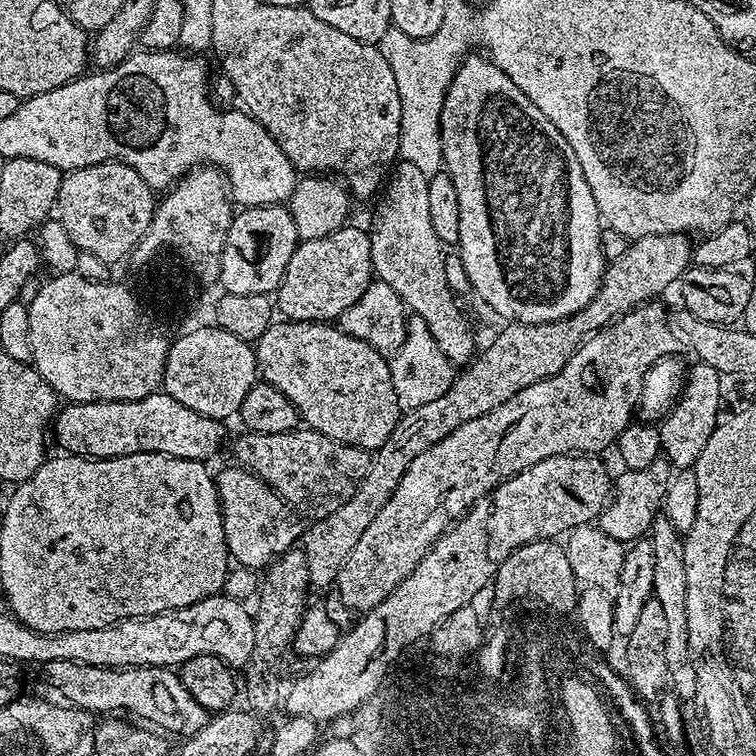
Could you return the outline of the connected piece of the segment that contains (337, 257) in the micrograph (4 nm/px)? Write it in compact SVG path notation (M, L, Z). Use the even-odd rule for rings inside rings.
M345 226L334 230L326 238L301 240L294 254L290 254L290 262L286 265L286 274L282 274L282 282L274 293L274 304L279 315L285 321L323 321L336 322L354 302L367 290L374 279L372 259L370 258L370 238L365 229Z

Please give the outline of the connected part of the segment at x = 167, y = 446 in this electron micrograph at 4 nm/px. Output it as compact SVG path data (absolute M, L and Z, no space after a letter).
M163 390L152 392L146 398L126 402L82 402L81 404L68 402L54 417L54 436L56 432L57 442L64 447L61 449L73 456L86 456L94 460L109 460L126 454L161 452L170 454L174 458L208 462L224 440L224 427L221 421L206 418L206 414L198 414L198 410L190 410L190 406L182 406L178 398Z

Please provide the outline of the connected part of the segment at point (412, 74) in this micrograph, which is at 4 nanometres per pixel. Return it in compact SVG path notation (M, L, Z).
M464 4L449 7L446 18L442 18L442 26L438 26L430 38L412 40L393 26L381 38L378 47L386 62L390 62L390 70L394 70L398 98L402 98L399 159L415 165L428 177L436 176L444 168L444 147L440 137L442 106L450 82L469 51L468 8Z

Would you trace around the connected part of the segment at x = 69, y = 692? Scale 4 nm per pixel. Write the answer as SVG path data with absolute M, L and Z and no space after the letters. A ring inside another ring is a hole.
M50 662L43 665L42 672L48 679L49 686L61 696L57 696L61 701L89 714L95 714L95 712L133 712L134 715L149 720L149 722L144 722L163 730L165 733L177 732L180 738L190 737L202 730L208 725L210 719L209 712L202 706L198 706L198 702L194 702L190 690L186 690L179 675L170 668L99 668L98 666L82 666L78 662Z

